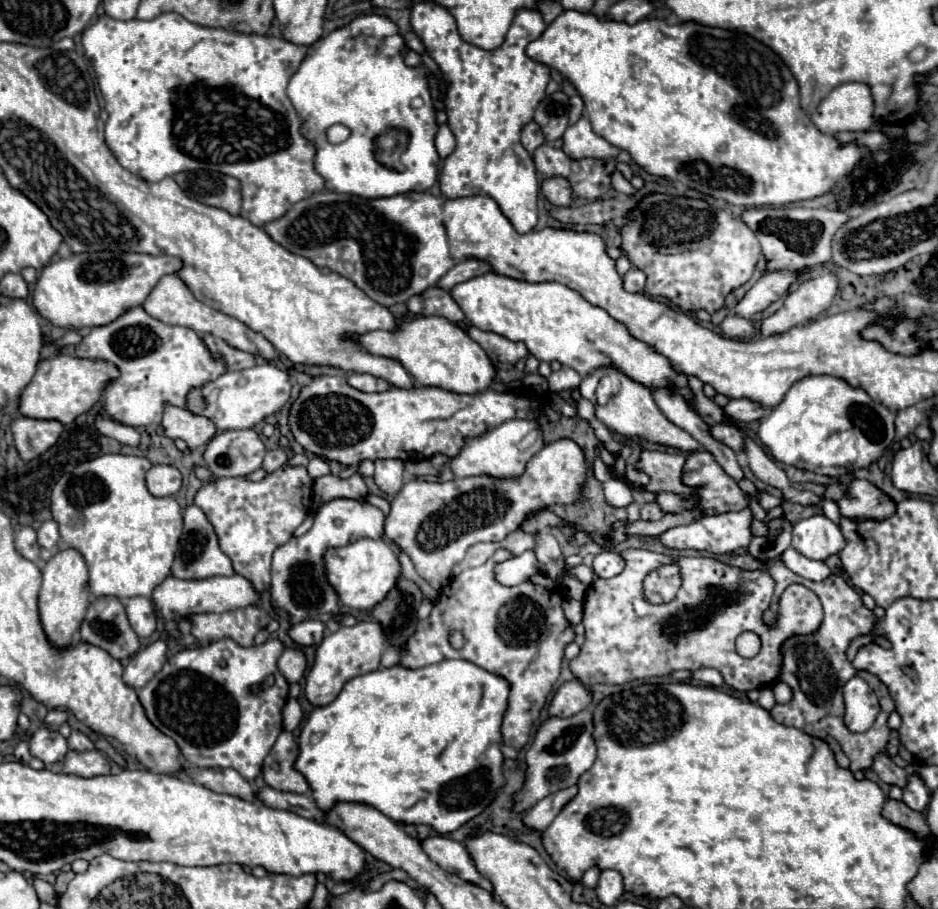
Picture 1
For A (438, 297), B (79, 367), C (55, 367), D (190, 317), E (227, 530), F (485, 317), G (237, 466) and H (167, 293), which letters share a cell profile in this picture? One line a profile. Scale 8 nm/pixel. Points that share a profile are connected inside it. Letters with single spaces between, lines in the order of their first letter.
A
B C
D H
E
F
G

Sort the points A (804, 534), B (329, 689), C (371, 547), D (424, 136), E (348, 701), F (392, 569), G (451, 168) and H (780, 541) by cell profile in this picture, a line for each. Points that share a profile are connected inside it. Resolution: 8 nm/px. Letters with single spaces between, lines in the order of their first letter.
A
B
C F
D
E
G
H

